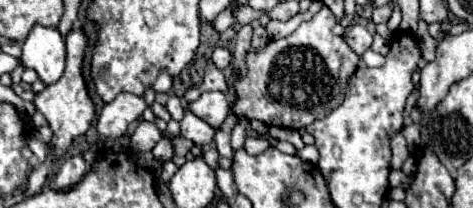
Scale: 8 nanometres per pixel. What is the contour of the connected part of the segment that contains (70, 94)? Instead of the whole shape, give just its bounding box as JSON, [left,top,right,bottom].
[35,29,95,161]

